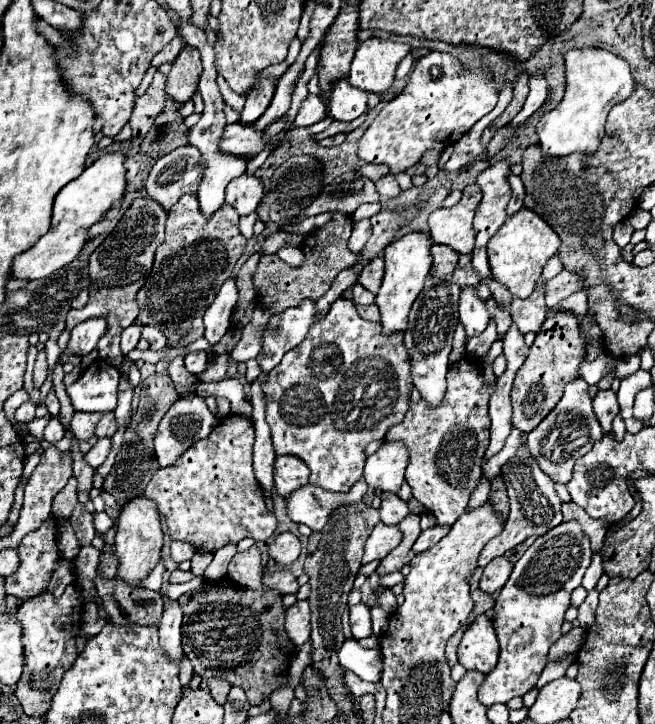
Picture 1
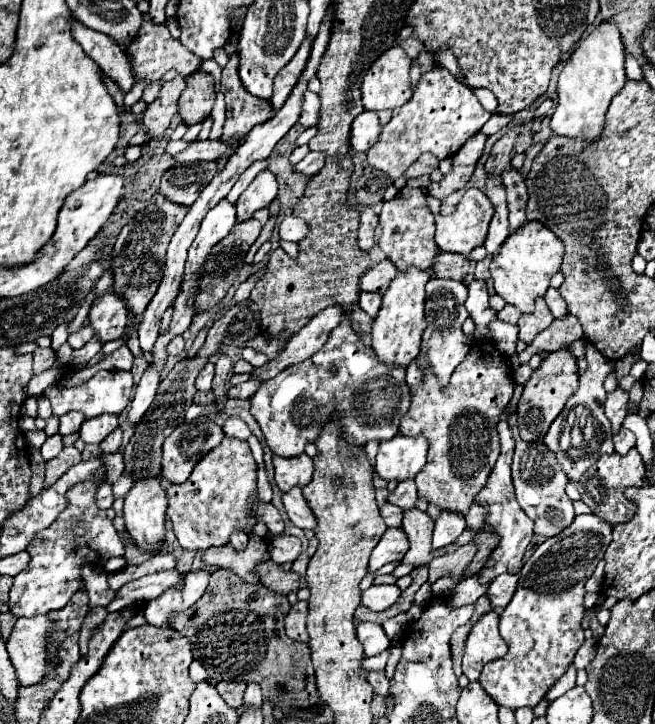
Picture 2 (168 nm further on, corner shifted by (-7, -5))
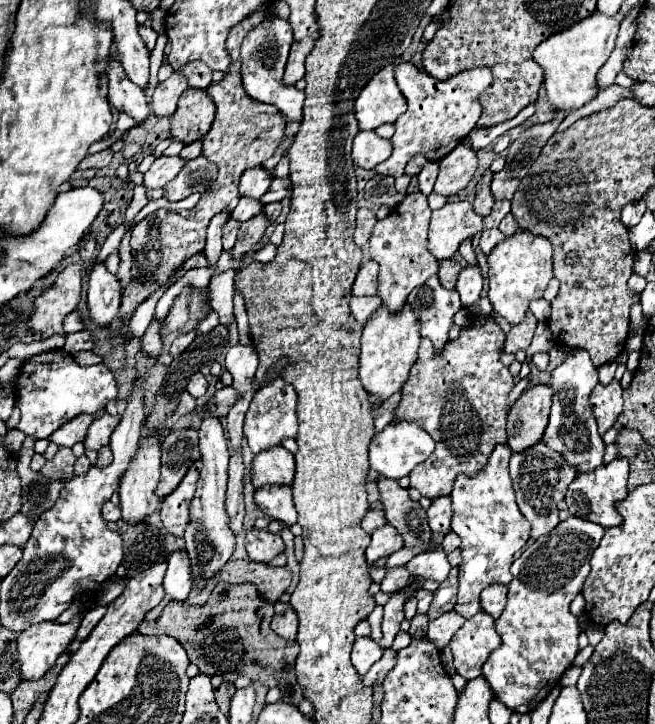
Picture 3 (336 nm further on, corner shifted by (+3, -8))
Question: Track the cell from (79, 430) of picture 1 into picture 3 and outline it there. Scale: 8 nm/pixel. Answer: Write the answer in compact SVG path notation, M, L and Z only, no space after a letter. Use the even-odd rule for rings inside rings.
M105 412L105 416L99 416L93 420L93 424L87 430L87 436L83 440L83 446L87 450L99 450L101 446L109 444L109 436L119 424L119 416L111 416Z

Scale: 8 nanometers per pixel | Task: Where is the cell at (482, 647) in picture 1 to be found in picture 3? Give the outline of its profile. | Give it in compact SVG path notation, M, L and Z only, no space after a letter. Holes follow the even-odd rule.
M483 610L477 612L455 632L449 646L453 650L455 670L465 680L481 676L481 664L501 646L501 638L495 632L495 620Z

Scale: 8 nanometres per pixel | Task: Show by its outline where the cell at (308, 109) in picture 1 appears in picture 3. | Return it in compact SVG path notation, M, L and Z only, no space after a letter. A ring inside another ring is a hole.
M283 18L263 20L255 28L251 28L249 34L245 36L243 44L241 44L241 80L243 80L245 92L253 100L277 106L279 112L289 122L301 122L301 118L303 118L301 108L303 108L305 92L299 92L295 86L283 86L281 84L281 76L283 76L283 70L285 70L291 40L293 40L291 24Z

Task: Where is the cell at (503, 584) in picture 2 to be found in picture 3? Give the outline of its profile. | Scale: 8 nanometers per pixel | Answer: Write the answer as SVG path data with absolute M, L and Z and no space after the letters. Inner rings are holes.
M503 584L487 586L481 592L481 608L483 608L483 612L491 614L493 618L501 616L505 602L507 602L507 586L503 586Z

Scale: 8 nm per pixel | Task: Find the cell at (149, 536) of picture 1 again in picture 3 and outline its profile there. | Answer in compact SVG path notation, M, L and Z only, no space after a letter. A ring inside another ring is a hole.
M155 434L143 436L137 456L133 456L129 468L125 470L121 484L119 484L119 498L121 498L121 520L127 524L141 524L147 516L151 516L157 508L161 498L155 494L155 486L159 482L159 468L161 468L161 442L155 438Z

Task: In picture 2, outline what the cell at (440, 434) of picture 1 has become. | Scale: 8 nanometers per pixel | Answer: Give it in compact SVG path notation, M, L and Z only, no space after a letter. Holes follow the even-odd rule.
M479 339L473 341L465 361L457 365L447 387L439 385L435 373L427 369L425 353L417 357L417 365L423 373L423 383L411 389L411 407L401 417L399 433L423 435L429 441L427 463L415 477L419 495L443 511L465 515L499 457L499 413L503 413L515 389L511 365L493 341Z

